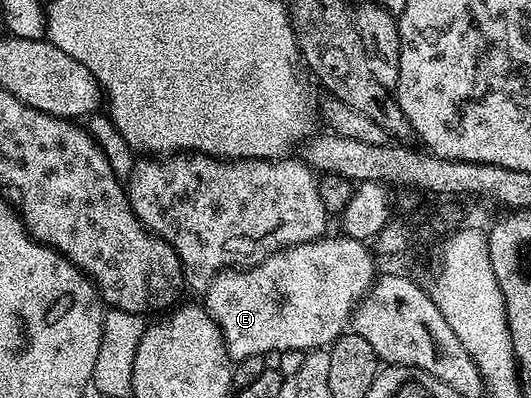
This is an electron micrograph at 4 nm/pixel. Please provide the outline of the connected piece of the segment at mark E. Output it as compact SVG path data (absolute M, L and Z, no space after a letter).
M336 233L333 239L315 239L313 243L299 243L275 251L252 267L219 271L212 278L208 290L203 292L202 303L212 320L219 325L228 356L234 361L255 355L268 357L271 356L271 351L279 353L298 349L307 353L327 349L345 334L352 312L356 310L364 294L371 289L378 275L375 261L377 262L365 240Z

